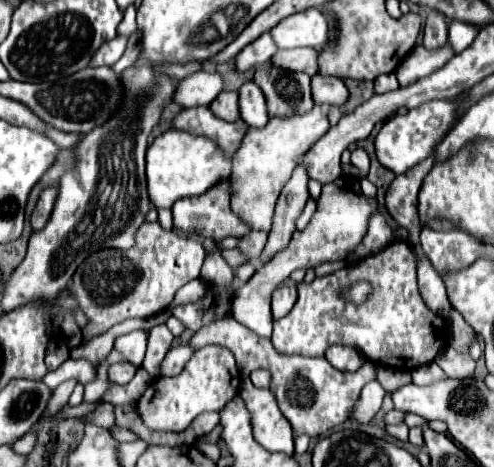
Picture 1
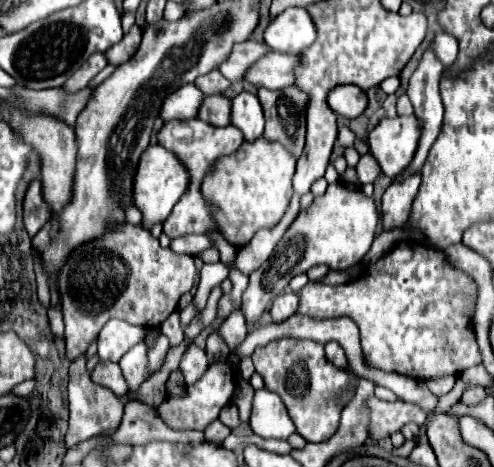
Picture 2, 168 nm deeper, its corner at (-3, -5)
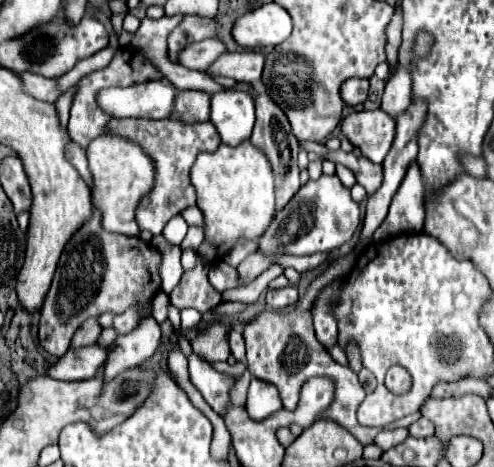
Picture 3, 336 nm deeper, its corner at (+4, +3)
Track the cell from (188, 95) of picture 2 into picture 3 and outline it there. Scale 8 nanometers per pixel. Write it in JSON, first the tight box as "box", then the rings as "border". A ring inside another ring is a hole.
{"box":[97,80,177,118],"border":[[[151,80],[129,88],[103,88],[97,104],[113,118],[165,118],[171,114],[177,90],[167,80]]]}

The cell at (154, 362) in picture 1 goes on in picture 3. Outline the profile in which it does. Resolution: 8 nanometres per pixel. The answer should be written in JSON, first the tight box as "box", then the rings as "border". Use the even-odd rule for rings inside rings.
{"box":[153,290,169,324],"border":[[[161,290],[157,292],[157,296],[153,298],[153,318],[161,324],[165,318],[167,318],[167,306],[169,306],[169,296]]]}

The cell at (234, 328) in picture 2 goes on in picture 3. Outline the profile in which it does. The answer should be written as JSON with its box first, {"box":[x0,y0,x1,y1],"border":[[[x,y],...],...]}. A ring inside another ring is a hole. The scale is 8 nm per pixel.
{"box":[191,324,231,364],"border":[[[225,324],[209,326],[197,340],[191,342],[193,352],[209,364],[227,360],[229,354],[231,354],[229,352],[229,342],[227,342],[227,332],[229,332],[229,326],[225,326]]]}

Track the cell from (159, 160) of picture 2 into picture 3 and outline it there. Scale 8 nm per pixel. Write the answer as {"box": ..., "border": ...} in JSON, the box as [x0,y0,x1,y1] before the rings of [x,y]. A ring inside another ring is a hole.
{"box":[87,136,155,236],"border":[[[99,136],[89,144],[87,162],[93,178],[93,186],[91,186],[93,208],[101,212],[101,226],[107,232],[139,236],[139,226],[135,222],[135,208],[139,200],[153,188],[155,168],[151,158],[141,150],[139,144],[133,144],[125,138]]]}

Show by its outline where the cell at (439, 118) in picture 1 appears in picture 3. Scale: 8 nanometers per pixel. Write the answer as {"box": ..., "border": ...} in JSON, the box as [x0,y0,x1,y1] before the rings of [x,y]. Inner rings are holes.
{"box":[341,110,395,164],"border":[[[383,110],[353,112],[343,118],[341,134],[365,158],[381,164],[395,138],[395,120]]]}

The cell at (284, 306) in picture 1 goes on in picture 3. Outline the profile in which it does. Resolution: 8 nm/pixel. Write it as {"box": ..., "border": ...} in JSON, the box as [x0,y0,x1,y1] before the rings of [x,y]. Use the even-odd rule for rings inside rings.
{"box":[267,286,299,310],"border":[[[287,286],[287,288],[281,288],[281,290],[269,290],[267,292],[267,306],[271,310],[283,310],[287,306],[297,304],[297,300],[299,300],[297,286]]]}

